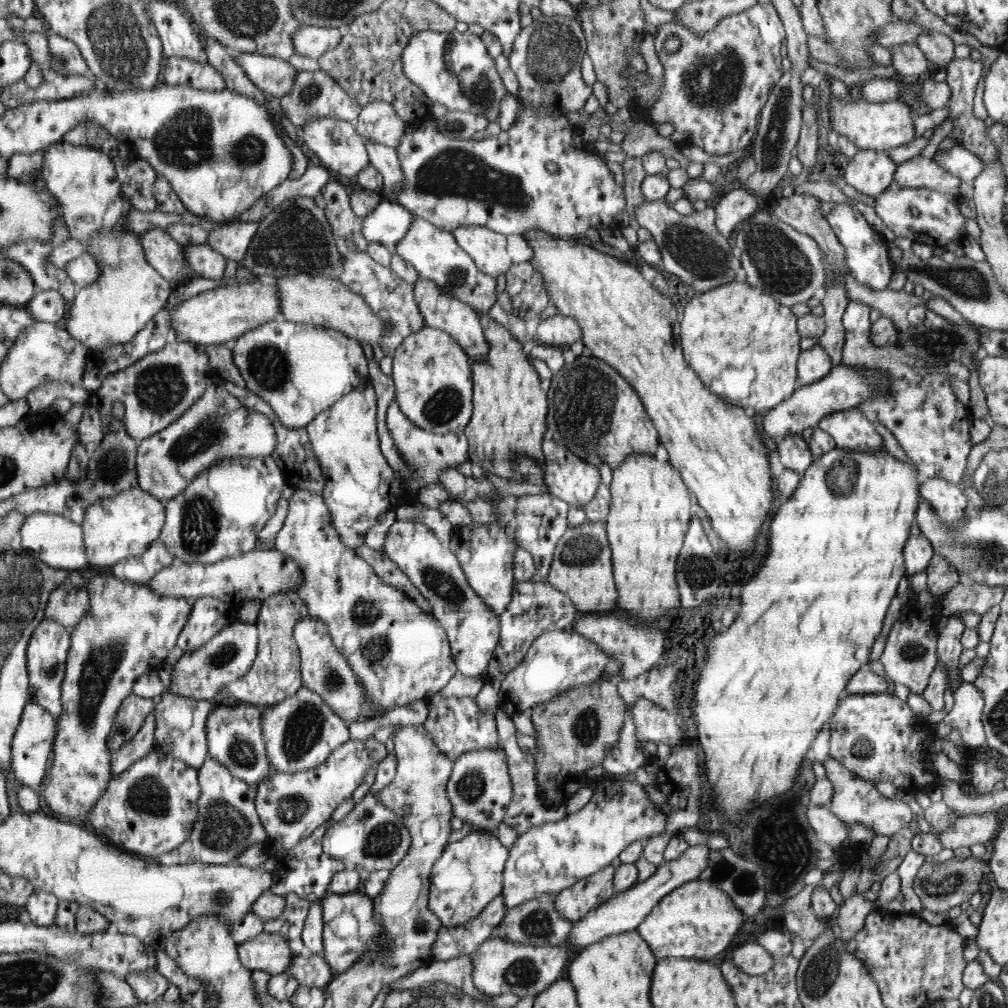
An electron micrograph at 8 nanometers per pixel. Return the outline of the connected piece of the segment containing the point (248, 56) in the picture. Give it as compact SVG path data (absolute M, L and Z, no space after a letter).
M240 53L236 62L244 74L267 96L282 99L292 89L298 70L287 60L264 56L258 53Z

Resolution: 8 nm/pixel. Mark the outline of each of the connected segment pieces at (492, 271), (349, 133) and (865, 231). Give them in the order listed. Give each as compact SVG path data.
M482 226L461 227L451 234L456 236L457 242L473 257L477 266L492 278L505 275L512 266L506 235Z
M310 118L310 122L306 122L302 130L306 146L320 158L320 162L327 169L335 170L348 178L356 178L366 166L370 165L365 139L358 134L353 123L338 118Z
M836 203L825 217L836 239L844 248L846 264L856 281L874 290L882 290L888 287L896 272L894 260L890 259L888 253L889 242L871 228L862 213L851 203Z

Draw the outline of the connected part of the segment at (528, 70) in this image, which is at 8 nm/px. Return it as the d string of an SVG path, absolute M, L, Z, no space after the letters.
M541 15L522 30L509 54L509 65L519 83L517 97L528 106L554 106L559 110L578 111L592 96L593 88L582 78L582 58L587 53L587 40L576 19Z

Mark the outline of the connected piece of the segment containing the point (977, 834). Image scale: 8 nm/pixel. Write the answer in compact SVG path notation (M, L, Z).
M996 811L958 817L955 823L938 832L938 840L942 848L950 848L953 851L962 846L984 844L987 840L996 838L1000 823L1002 819Z

